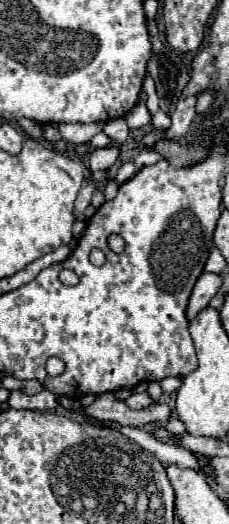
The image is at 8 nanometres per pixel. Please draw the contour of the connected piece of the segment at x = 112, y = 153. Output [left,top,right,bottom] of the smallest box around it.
[88,143,118,171]

